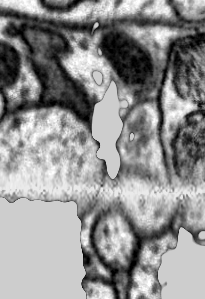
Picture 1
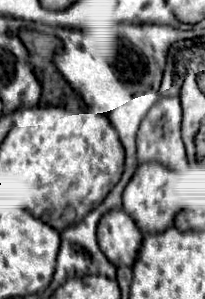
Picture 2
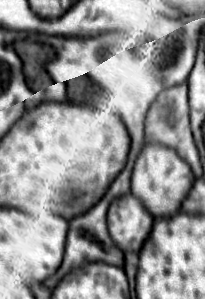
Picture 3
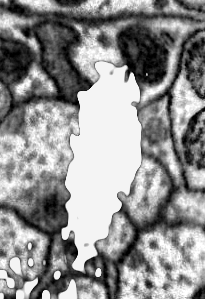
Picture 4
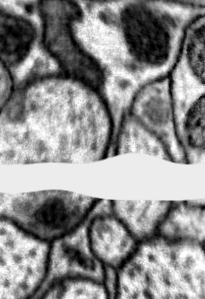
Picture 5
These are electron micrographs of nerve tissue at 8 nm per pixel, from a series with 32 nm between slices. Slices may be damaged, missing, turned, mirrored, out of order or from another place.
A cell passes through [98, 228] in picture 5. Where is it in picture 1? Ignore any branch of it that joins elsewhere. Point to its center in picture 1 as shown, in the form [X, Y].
[115, 242]

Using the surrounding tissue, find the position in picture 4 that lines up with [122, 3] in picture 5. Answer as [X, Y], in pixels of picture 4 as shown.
[120, 25]

